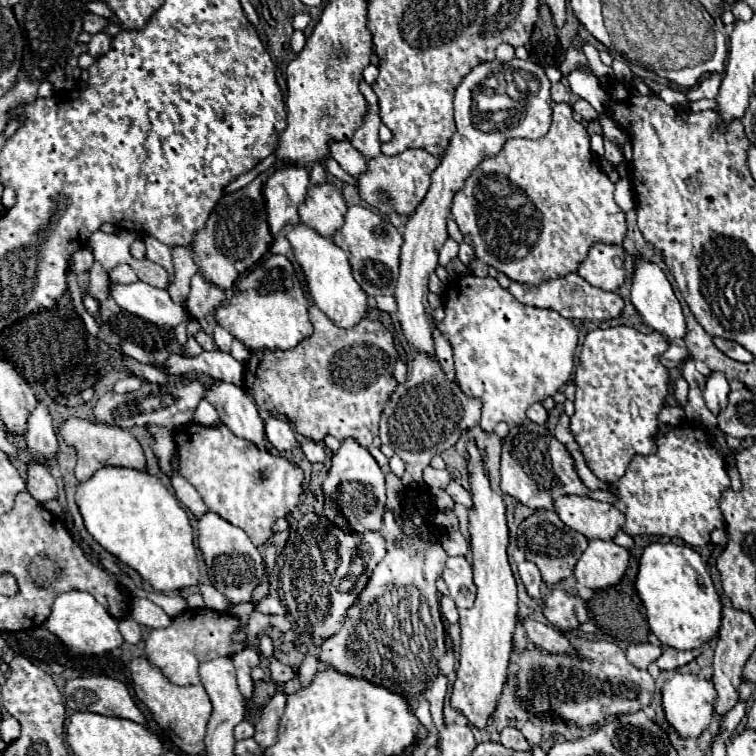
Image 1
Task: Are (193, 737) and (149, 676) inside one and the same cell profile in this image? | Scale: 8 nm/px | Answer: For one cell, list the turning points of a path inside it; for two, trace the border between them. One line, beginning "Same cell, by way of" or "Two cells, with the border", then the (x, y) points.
Same cell, by way of (170, 709)

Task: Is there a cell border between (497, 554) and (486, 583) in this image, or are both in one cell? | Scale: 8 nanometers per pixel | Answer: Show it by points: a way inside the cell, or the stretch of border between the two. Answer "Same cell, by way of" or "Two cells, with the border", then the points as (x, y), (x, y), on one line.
Same cell, by way of (496, 570)

